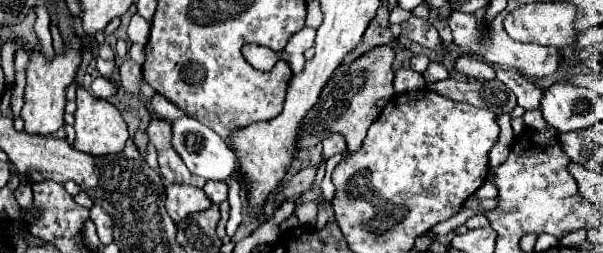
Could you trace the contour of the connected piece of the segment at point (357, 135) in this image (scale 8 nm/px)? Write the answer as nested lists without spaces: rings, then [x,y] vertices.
[[[376,46],[362,56],[358,56],[348,68],[340,66],[334,76],[326,82],[326,86],[320,92],[318,102],[314,108],[304,116],[300,122],[300,132],[298,132],[298,142],[296,150],[306,150],[314,148],[318,140],[330,136],[330,134],[342,134],[348,144],[348,152],[358,152],[360,144],[366,136],[368,126],[378,118],[380,108],[376,108],[376,102],[380,98],[392,98],[394,88],[392,88],[392,60],[394,60],[394,50],[390,46]]]

